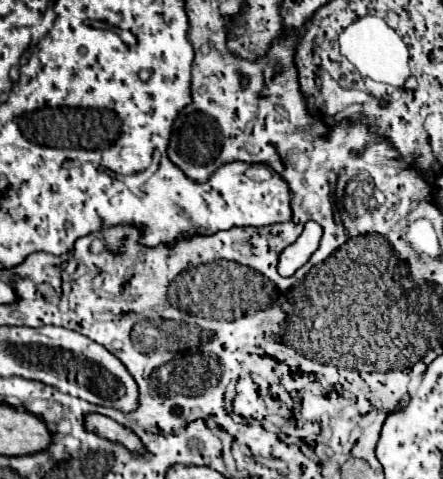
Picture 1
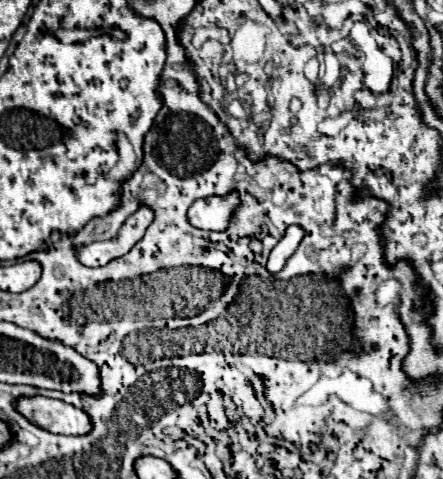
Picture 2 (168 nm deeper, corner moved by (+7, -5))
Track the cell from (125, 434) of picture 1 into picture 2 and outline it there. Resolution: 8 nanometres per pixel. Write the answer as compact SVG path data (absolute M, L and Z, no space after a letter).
M34 396L28 400L18 400L16 410L26 416L32 424L66 436L86 436L92 432L90 416L62 400L52 400L44 396Z

